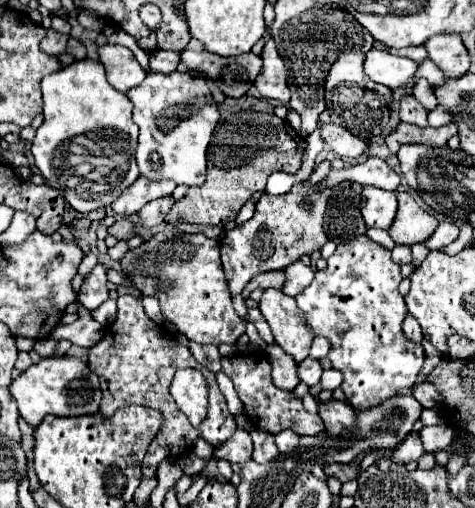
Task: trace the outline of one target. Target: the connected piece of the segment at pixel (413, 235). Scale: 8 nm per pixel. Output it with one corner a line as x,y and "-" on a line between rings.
399,192
399,208
397,216
393,220
393,226
389,226
389,236
395,240
395,244
413,246
417,242
427,240
433,230
437,228
437,218
425,212
409,192

